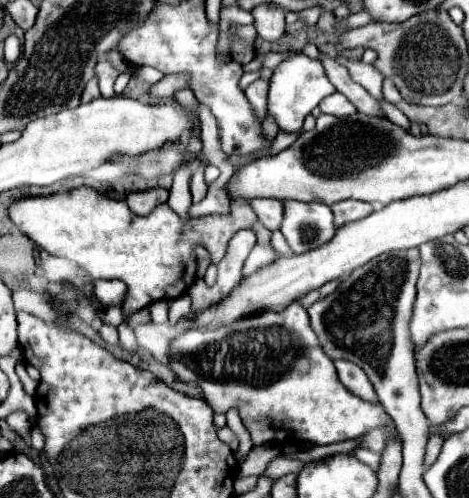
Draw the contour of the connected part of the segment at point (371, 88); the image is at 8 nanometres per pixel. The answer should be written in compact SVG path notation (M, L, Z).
M358 62L358 66L352 70L352 80L358 82L360 86L364 86L368 90L368 94L372 94L376 100L382 100L382 80L384 80L384 76L378 74L370 64Z

